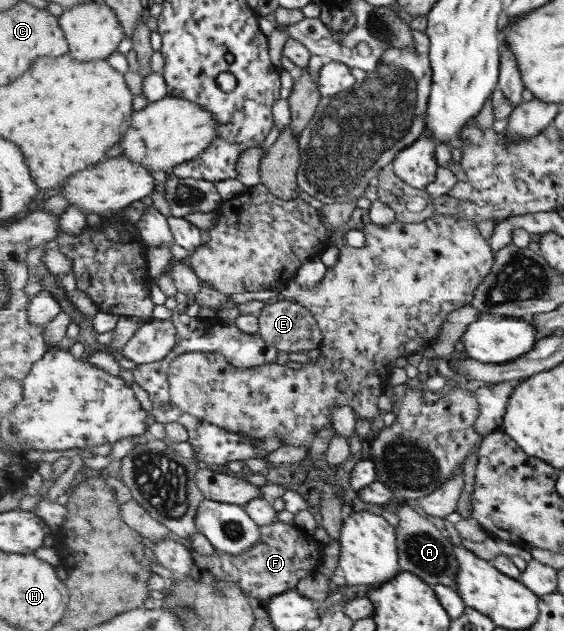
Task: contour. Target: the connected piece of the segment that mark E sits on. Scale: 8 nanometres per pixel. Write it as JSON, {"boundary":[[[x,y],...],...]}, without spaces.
{"boundary":[[[283,299],[266,304],[259,315],[259,335],[277,350],[291,352],[305,352],[321,346],[323,331],[315,315],[300,302]]]}

